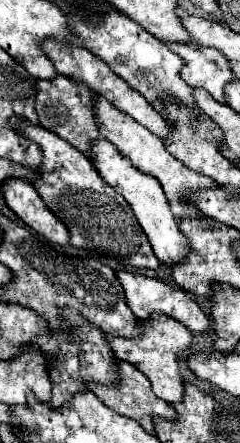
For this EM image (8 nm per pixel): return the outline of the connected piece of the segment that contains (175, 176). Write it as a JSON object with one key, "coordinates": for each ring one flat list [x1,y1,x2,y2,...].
{"coordinates":[[95,95,95,121,99,121,99,135,107,141,111,141,125,157,129,157,133,161,133,165,143,171,153,175,155,179,159,179,169,203,171,203,171,211,173,215,179,217,201,217,201,213,187,201,187,193,195,191,195,189,209,189,215,185,215,181,211,177,205,177,201,173,195,173,191,169,187,169,179,159,175,159,163,145,163,141,153,135,149,129,145,129,141,123,137,123,133,117,125,115,123,111,119,111,115,105,111,105,107,99,103,99,101,95]]}

